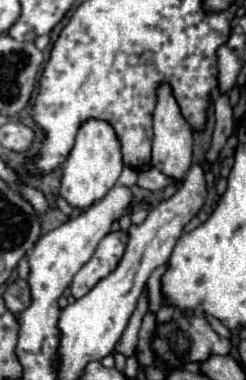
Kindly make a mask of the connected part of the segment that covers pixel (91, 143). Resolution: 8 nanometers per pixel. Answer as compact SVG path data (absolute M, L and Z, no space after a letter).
M88 120L82 124L76 136L76 144L62 166L62 186L60 196L74 208L88 208L102 200L112 186L116 186L118 176L124 168L120 142L108 122Z

